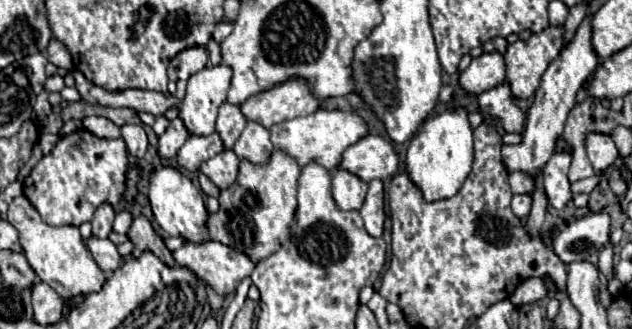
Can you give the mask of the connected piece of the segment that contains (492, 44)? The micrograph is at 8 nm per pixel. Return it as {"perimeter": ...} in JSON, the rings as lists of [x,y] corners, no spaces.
{"perimeter":[[[494,37],[494,39],[490,39],[490,41],[486,41],[484,45],[482,45],[482,49],[484,51],[498,51],[498,53],[502,53],[504,55],[504,51],[506,51],[506,47],[508,47],[508,41],[504,39],[504,37]]]}

